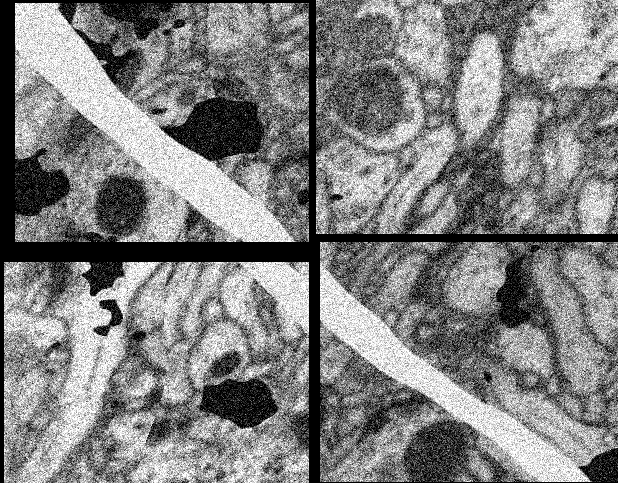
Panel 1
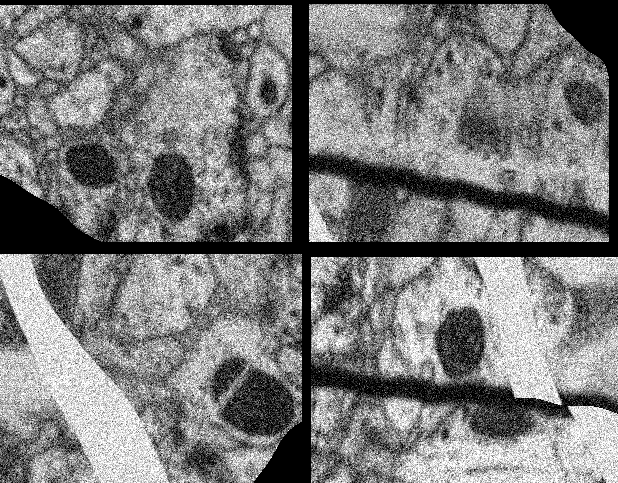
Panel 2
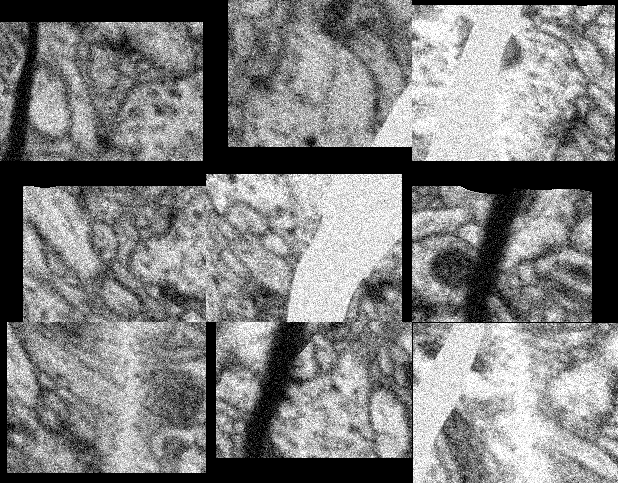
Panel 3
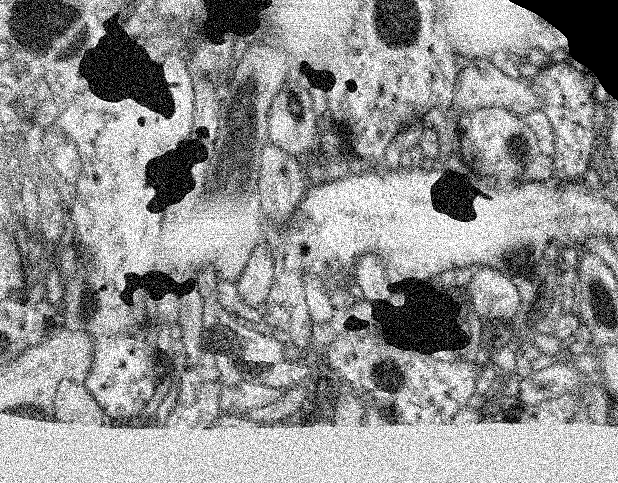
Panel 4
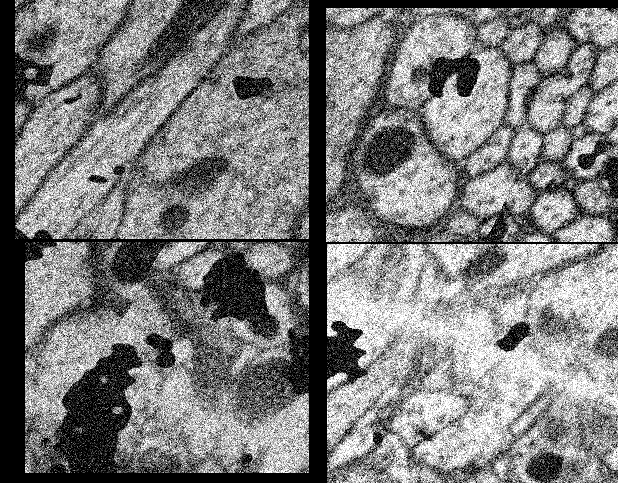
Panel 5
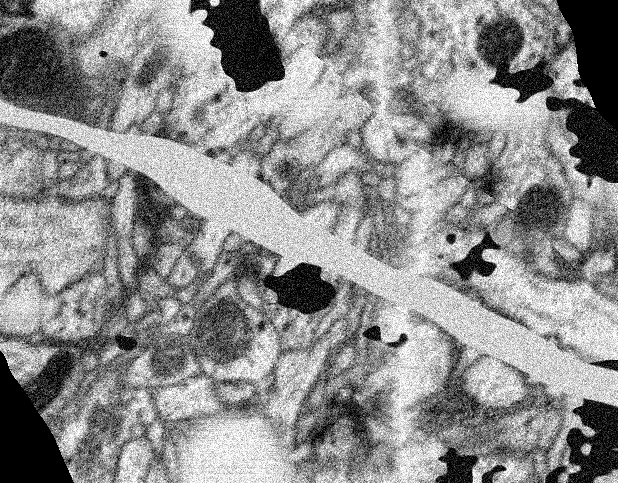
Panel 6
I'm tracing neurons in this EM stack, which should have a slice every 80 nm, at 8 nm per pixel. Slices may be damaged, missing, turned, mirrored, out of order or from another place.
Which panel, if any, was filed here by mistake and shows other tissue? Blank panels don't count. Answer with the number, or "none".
5

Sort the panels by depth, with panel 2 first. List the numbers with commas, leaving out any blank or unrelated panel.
2, 4, 3, 6, 1

